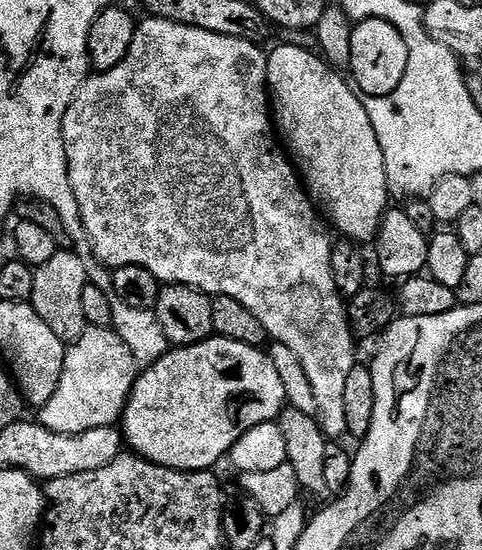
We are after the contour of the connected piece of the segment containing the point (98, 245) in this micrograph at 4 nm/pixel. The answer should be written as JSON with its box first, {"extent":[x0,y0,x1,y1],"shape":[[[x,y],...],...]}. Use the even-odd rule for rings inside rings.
{"extent":[63,17,357,440],"shape":[[[150,17],[144,20],[144,23],[142,20],[136,26],[133,45],[129,53],[125,53],[125,61],[86,79],[73,97],[63,122],[69,181],[73,197],[77,197],[77,205],[81,209],[81,221],[91,239],[93,254],[108,269],[121,265],[141,265],[149,269],[149,273],[153,273],[160,284],[180,283],[186,287],[196,287],[212,297],[224,295],[233,297],[233,301],[241,301],[241,305],[245,305],[245,309],[249,309],[249,313],[253,313],[253,317],[265,325],[268,336],[274,342],[285,345],[285,349],[291,350],[297,356],[297,361],[301,361],[301,369],[305,369],[305,377],[309,377],[309,385],[313,387],[314,416],[319,420],[319,427],[328,440],[342,440],[347,435],[345,381],[357,365],[357,339],[351,330],[351,322],[347,320],[347,303],[334,287],[330,269],[333,239],[327,236],[328,224],[311,202],[294,162],[288,158],[280,140],[273,134],[273,108],[269,102],[267,55],[264,48],[257,43],[241,41],[241,37],[225,37],[221,33],[209,33],[205,29],[177,25],[173,21]]]}

